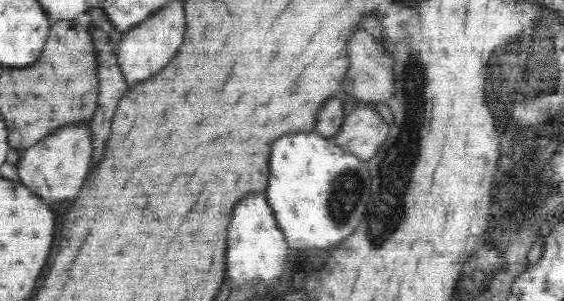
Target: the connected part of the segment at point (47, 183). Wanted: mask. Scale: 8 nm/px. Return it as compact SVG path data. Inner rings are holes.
M66 125L51 133L40 143L26 149L24 157L17 164L19 181L32 193L49 201L74 199L85 186L90 167L92 167L92 133L88 125Z

